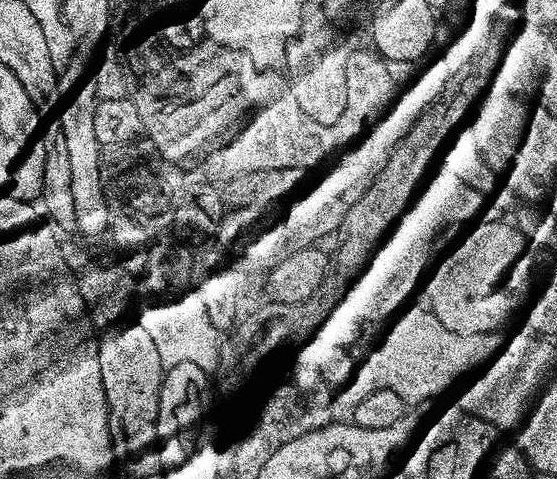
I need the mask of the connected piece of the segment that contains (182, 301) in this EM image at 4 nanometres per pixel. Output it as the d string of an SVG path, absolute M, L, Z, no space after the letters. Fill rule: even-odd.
M186 290L166 304L145 304L138 310L135 323L143 326L159 349L159 362L165 369L191 362L207 374L216 373L223 336L208 317L207 309L196 290Z

